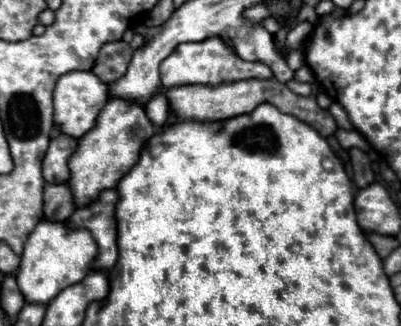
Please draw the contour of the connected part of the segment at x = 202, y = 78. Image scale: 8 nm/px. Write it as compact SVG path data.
M207 38L203 42L187 42L179 44L169 58L161 62L161 84L163 88L173 88L181 84L229 84L249 78L271 80L273 70L263 62L245 62L241 60L229 46L223 44L221 38Z

